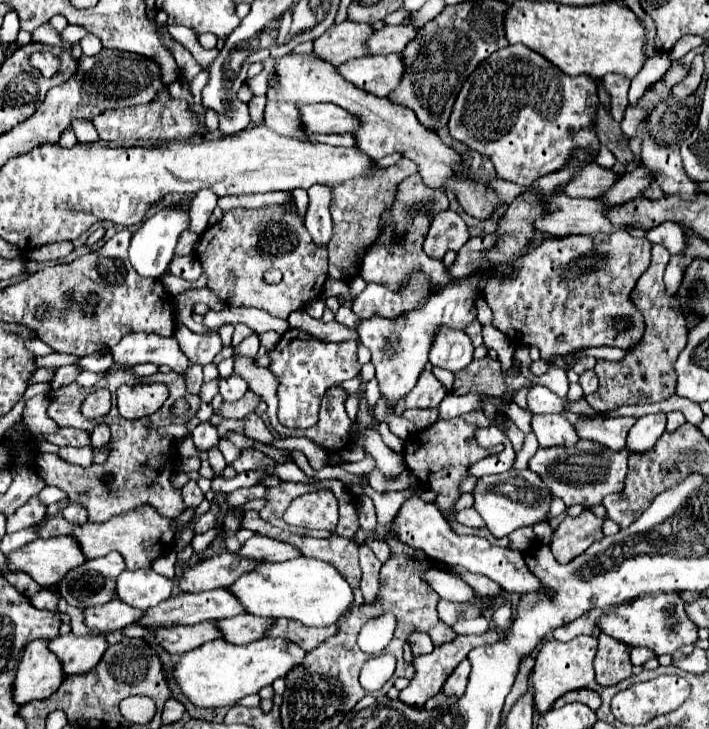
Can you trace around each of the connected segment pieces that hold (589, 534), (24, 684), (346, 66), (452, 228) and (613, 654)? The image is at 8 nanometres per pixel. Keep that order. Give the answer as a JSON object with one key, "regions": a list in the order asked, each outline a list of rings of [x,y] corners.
{"regions":[[[[586,508],[580,516],[566,516],[560,522],[552,536],[550,550],[560,564],[568,564],[602,538],[602,520]]],[[[34,640],[26,646],[14,680],[14,698],[20,704],[48,698],[64,682],[60,658],[48,648],[50,640]]],[[[402,54],[354,58],[338,66],[338,70],[348,82],[376,96],[388,96],[402,82],[406,72]]],[[[446,210],[436,216],[436,222],[432,222],[428,236],[424,240],[424,252],[434,260],[442,260],[446,250],[458,252],[466,240],[468,228],[464,220],[456,212]]],[[[600,634],[594,670],[598,684],[604,687],[616,685],[624,678],[632,676],[630,648],[624,642],[610,638],[608,634]]]]}

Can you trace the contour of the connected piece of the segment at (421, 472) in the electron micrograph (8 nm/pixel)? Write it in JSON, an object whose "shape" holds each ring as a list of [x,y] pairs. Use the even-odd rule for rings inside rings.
{"shape":[[[474,410],[474,412],[468,412],[468,414],[462,414],[458,418],[452,418],[452,420],[438,420],[436,424],[432,424],[430,428],[426,430],[420,430],[420,432],[414,432],[406,444],[404,444],[404,460],[406,460],[406,466],[412,470],[412,474],[426,486],[430,488],[432,492],[436,492],[436,500],[434,504],[442,510],[444,518],[448,520],[450,528],[458,534],[480,534],[484,536],[486,530],[476,530],[476,528],[468,528],[468,526],[462,526],[460,522],[456,522],[454,518],[454,504],[456,500],[460,498],[460,484],[466,480],[468,476],[468,468],[472,464],[476,464],[478,460],[490,456],[490,454],[496,454],[500,452],[504,446],[498,444],[494,448],[480,448],[476,442],[474,442],[474,428],[476,426],[490,426],[494,420],[488,418],[482,410]]]}

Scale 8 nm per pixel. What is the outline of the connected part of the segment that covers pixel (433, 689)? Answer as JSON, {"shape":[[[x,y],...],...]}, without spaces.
{"shape":[[[490,628],[490,630],[488,630],[486,634],[482,634],[482,636],[474,636],[474,634],[472,634],[472,636],[458,636],[458,638],[454,638],[452,642],[434,648],[432,654],[414,658],[414,676],[412,676],[410,684],[400,692],[398,698],[400,698],[404,704],[408,704],[408,706],[424,708],[426,700],[428,700],[428,698],[434,698],[434,696],[442,690],[442,684],[446,682],[446,678],[448,678],[448,676],[452,674],[452,670],[466,658],[466,654],[468,654],[472,648],[476,648],[476,646],[488,646],[488,644],[494,644],[494,642],[498,642],[498,640],[500,640],[498,630],[496,630],[496,628]]]}

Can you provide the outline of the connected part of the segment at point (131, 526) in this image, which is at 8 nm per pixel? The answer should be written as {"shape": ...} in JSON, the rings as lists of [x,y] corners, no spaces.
{"shape":[[[212,504],[212,508],[198,516],[198,518],[190,518],[188,522],[184,524],[176,524],[172,526],[172,518],[166,518],[162,514],[158,514],[158,510],[154,506],[138,506],[126,514],[120,514],[116,518],[110,518],[108,522],[102,522],[102,524],[84,524],[84,526],[72,526],[70,522],[64,522],[62,514],[56,514],[54,518],[42,522],[42,530],[40,530],[40,536],[42,538],[50,538],[50,536],[64,536],[64,534],[70,534],[70,536],[80,536],[82,534],[90,534],[90,542],[86,538],[86,546],[90,548],[90,558],[100,558],[112,550],[120,552],[126,560],[126,566],[128,570],[140,570],[140,568],[152,568],[152,562],[156,558],[160,558],[160,554],[166,552],[166,548],[170,550],[172,548],[172,542],[186,530],[186,528],[192,528],[194,534],[204,534],[212,528],[218,526],[218,520],[220,520],[220,504]]]}

